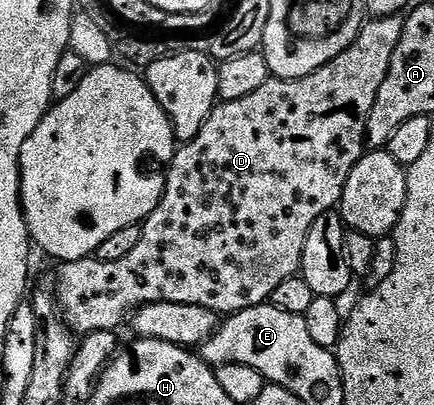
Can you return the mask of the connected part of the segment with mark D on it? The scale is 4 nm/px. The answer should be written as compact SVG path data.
M379 16L370 19L361 27L361 33L327 66L315 70L315 74L307 74L302 80L279 80L270 78L255 90L255 94L247 94L247 98L227 100L218 103L212 114L203 122L203 130L194 140L182 143L169 163L169 171L165 177L165 193L155 206L155 210L145 219L141 229L141 237L135 250L127 254L127 258L119 258L119 262L103 262L96 258L75 260L60 265L55 279L55 295L57 307L66 324L74 333L117 332L120 324L130 319L137 309L144 304L155 302L183 302L183 306L203 306L218 314L242 312L266 303L275 294L275 289L287 278L298 275L301 270L303 246L307 246L307 234L311 234L311 226L323 214L334 211L340 205L341 195L347 186L347 178L351 170L367 151L365 135L367 134L367 118L371 118L371 106L375 106L375 98L379 98L379 86L383 86L383 78L387 78L387 70L391 70L391 58L395 58L395 46L399 46L399 38L403 38L405 16Z

